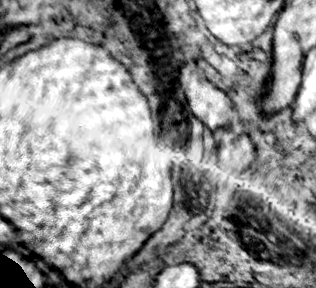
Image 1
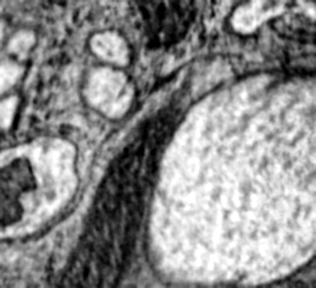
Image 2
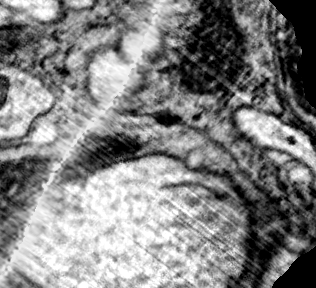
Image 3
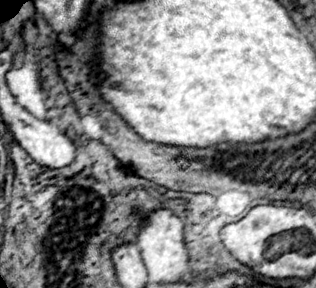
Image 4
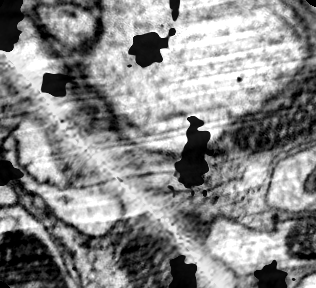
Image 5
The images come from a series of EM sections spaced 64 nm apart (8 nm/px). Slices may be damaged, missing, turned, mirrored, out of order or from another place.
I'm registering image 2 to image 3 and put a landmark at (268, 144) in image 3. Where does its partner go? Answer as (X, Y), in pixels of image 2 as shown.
(248, 30)

